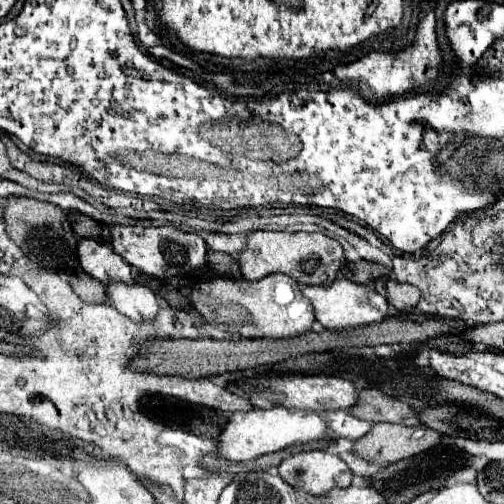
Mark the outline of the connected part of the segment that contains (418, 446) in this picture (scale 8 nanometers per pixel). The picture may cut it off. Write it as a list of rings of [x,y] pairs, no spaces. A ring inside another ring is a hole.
[[[377,423],[373,429],[355,441],[353,453],[365,461],[395,463],[423,453],[439,443],[439,433],[427,427],[405,427],[393,423]]]

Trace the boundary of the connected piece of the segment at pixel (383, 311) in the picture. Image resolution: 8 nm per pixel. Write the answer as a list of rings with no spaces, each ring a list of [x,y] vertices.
[[[337,277],[331,285],[305,285],[301,293],[311,301],[315,319],[325,329],[343,329],[343,327],[357,327],[357,325],[369,325],[379,323],[387,317],[387,301],[379,293],[375,293],[373,285],[361,285],[353,283],[345,277]]]

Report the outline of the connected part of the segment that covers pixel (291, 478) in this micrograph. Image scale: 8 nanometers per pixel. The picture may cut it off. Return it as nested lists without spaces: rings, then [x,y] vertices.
[[[319,449],[285,457],[279,465],[279,475],[309,495],[323,495],[333,487],[349,487],[353,477],[341,457]]]

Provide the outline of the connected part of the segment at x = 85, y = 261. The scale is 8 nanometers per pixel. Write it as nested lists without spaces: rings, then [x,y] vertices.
[[[81,239],[77,245],[77,257],[81,267],[95,279],[99,279],[103,285],[107,285],[113,279],[119,279],[123,283],[133,283],[131,267],[115,253],[111,251],[111,243],[99,243],[95,239]]]

